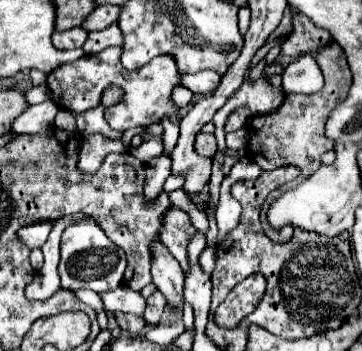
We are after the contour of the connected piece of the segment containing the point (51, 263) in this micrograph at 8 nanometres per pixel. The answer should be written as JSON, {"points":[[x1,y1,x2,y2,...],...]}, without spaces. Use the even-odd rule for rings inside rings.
{"points":[[76,213,68,216,64,216,62,220,58,220,46,240,46,244,42,246,46,252,44,252,44,266,38,270,38,274,34,276,32,284,26,286,26,298,28,300,46,300,50,298,52,294,56,294,62,286,60,286,60,276,58,276,58,244,60,244,60,234,62,230,77,222,88,218,89,216,84,213]]}

